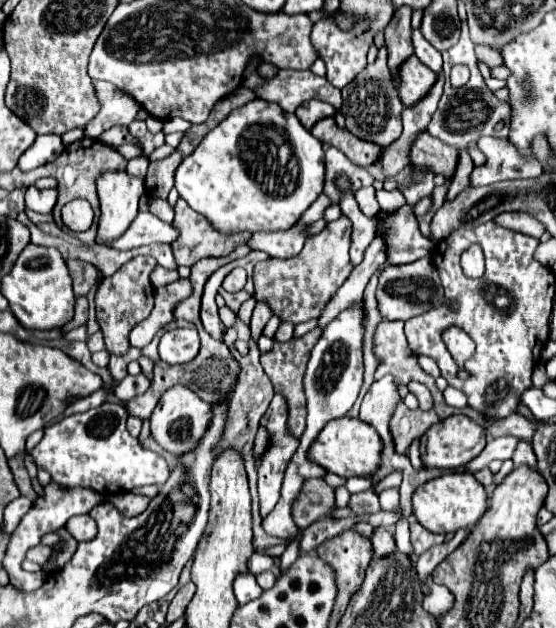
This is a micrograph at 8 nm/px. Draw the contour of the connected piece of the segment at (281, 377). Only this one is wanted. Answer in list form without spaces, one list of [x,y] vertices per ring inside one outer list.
[[[316,327],[300,339],[290,339],[288,343],[274,343],[272,351],[260,357],[264,373],[270,377],[272,385],[274,385],[274,391],[280,393],[288,403],[288,433],[294,435],[296,439],[300,439],[300,435],[304,433],[304,425],[306,425],[306,397],[304,397],[302,377],[304,377],[304,371],[306,371],[310,349],[314,347],[314,343],[318,341],[320,335],[322,335],[322,331]]]

